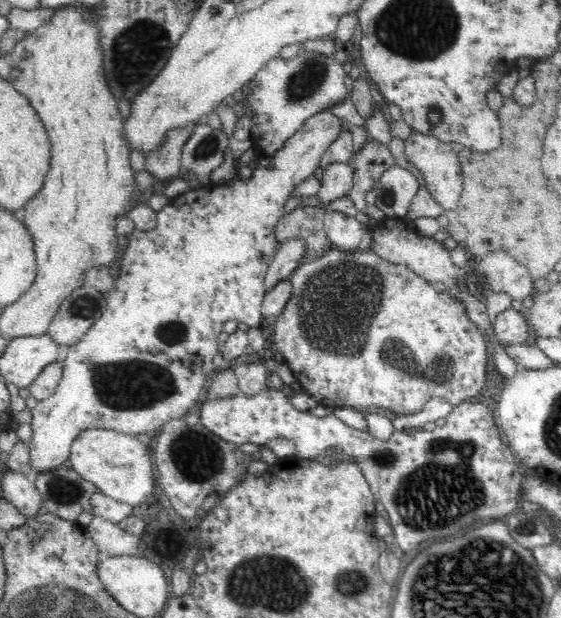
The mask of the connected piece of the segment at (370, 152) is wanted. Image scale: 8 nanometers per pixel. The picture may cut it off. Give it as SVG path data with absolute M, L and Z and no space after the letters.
M376 140L366 141L348 162L354 173L349 198L357 211L364 211L367 207L366 192L378 187L384 171L396 166L396 159L388 146Z

